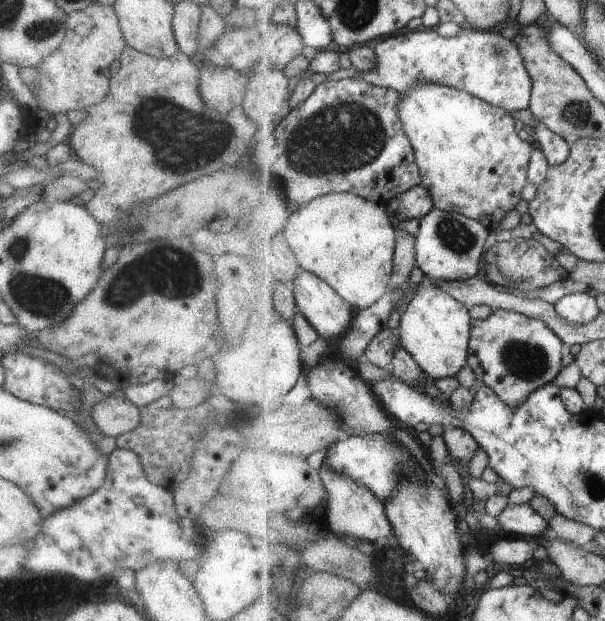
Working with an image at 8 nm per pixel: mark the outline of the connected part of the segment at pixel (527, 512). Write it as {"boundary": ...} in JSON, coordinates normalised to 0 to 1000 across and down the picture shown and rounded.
{"boundary":[[[874,810],[864,813],[840,813],[830,828],[820,834],[825,847],[843,860],[855,860],[873,868],[886,862],[906,860],[906,839],[899,837]]]}

